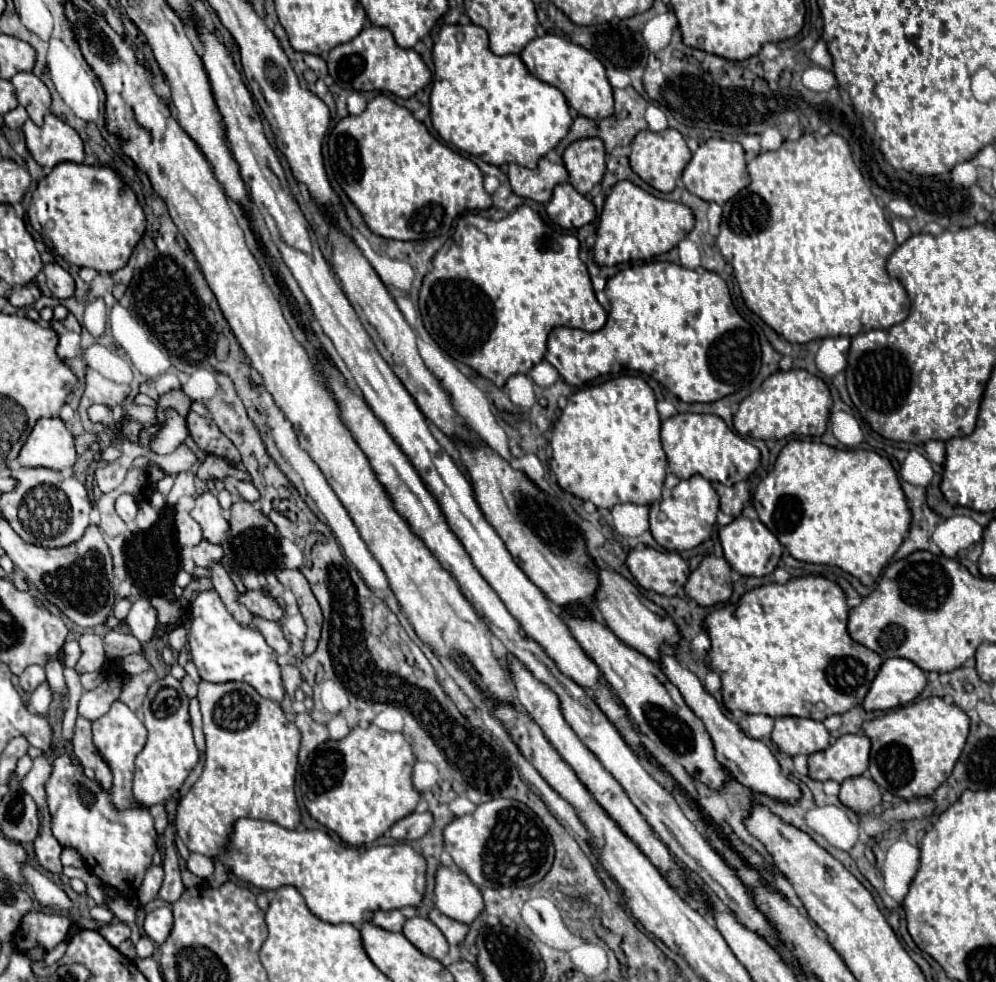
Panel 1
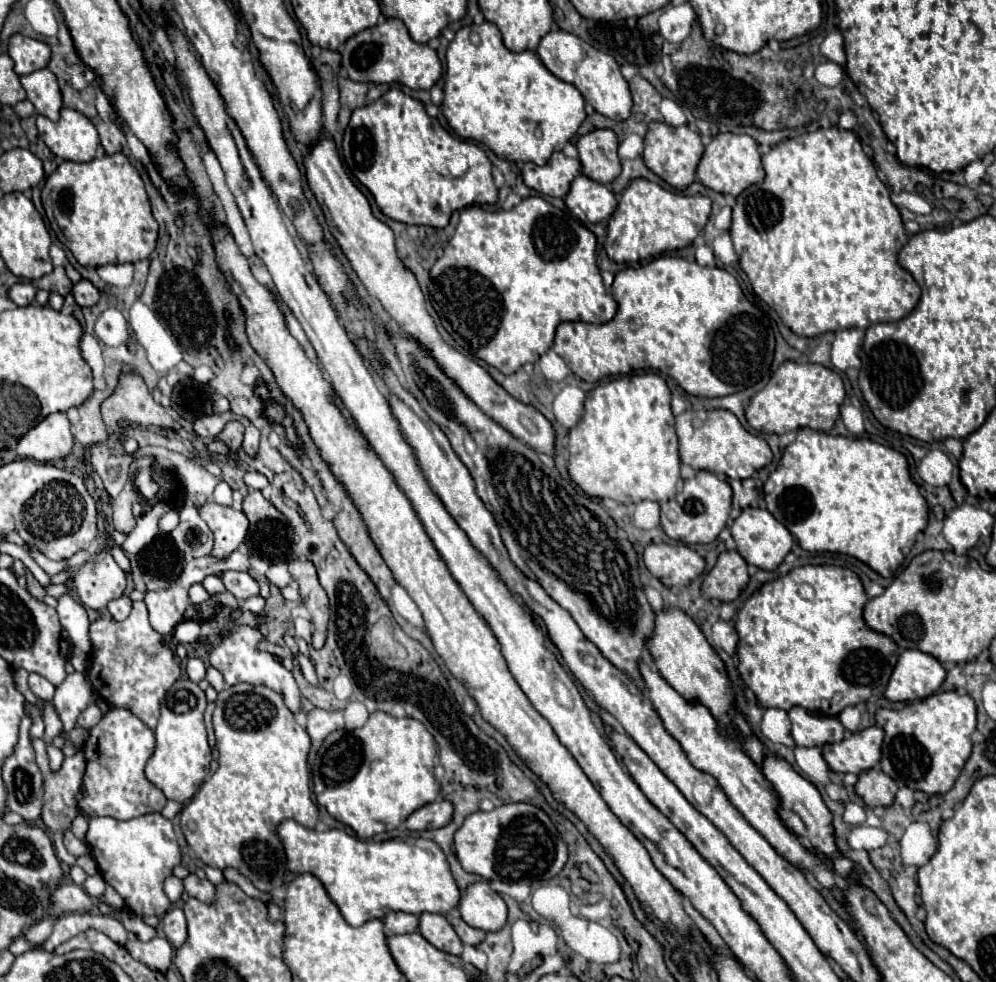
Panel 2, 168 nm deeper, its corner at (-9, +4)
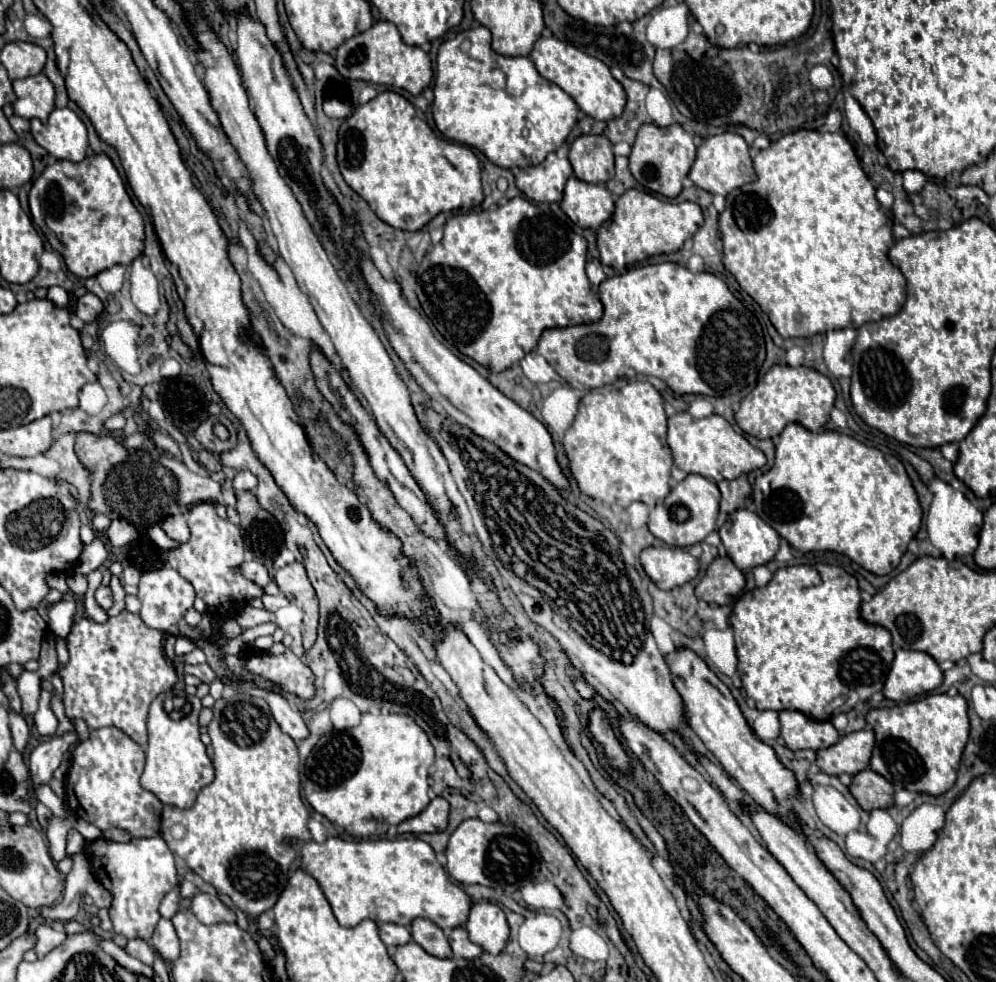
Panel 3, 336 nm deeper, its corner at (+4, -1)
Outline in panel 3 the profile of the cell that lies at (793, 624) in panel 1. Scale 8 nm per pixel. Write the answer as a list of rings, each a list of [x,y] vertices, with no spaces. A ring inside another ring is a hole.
[[[808,565],[782,567],[766,587],[748,591],[738,599],[730,615],[730,625],[736,637],[738,673],[746,695],[754,699],[758,709],[796,709],[808,717],[826,721],[836,711],[846,713],[854,709],[858,701],[866,701],[872,693],[882,691],[884,667],[888,677],[894,659],[892,635],[882,625],[866,623],[860,617],[860,603],[862,599],[856,577],[842,567],[834,567],[832,575],[826,577],[820,575],[816,567]]]

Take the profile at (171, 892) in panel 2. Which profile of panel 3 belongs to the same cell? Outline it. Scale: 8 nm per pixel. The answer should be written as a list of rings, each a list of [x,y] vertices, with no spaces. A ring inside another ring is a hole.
[[[174,887],[174,889],[164,897],[164,901],[162,901],[162,905],[160,905],[160,915],[166,917],[166,919],[172,919],[172,917],[176,915],[178,907],[180,907],[180,887]]]

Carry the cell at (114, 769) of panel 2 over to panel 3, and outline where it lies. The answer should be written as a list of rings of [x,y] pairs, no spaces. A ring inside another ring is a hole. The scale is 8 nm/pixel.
[[[104,727],[104,729],[90,731],[90,737],[74,749],[72,769],[68,771],[68,777],[64,781],[66,783],[66,803],[68,803],[70,811],[74,811],[84,821],[96,825],[100,831],[106,831],[110,827],[118,827],[118,829],[128,831],[132,835],[132,839],[160,835],[160,817],[162,817],[164,803],[156,795],[152,795],[150,791],[140,787],[144,759],[146,759],[146,755],[144,755],[142,747],[136,745],[120,729]]]

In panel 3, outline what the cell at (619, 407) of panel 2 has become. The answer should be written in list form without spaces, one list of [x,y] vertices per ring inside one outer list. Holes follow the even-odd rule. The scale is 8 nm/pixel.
[[[634,381],[624,389],[608,393],[588,393],[564,435],[564,449],[580,491],[592,499],[620,507],[642,501],[652,507],[670,493],[670,467],[674,459],[666,443],[664,399],[648,381]]]

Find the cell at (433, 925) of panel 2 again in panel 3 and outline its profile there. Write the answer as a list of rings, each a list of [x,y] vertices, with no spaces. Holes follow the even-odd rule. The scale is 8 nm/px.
[[[416,919],[412,923],[412,939],[434,957],[452,957],[452,949],[448,945],[446,933],[428,919]]]

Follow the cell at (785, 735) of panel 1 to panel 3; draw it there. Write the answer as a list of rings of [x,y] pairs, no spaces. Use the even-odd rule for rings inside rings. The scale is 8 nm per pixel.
[[[780,711],[780,737],[792,751],[826,749],[838,741],[830,721],[816,721],[800,711]]]

